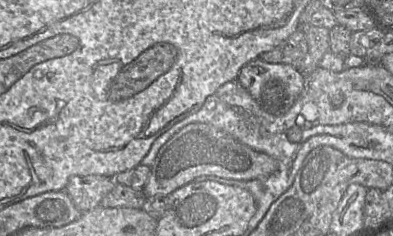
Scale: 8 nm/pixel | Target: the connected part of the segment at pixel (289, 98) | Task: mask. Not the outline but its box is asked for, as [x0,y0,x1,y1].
[237,58,307,116]

